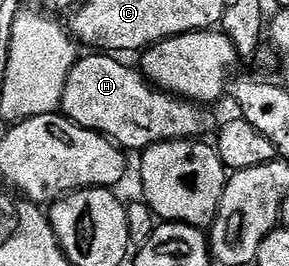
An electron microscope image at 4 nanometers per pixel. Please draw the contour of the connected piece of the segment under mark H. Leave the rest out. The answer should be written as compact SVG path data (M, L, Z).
M87 55L76 60L73 70L69 70L69 82L65 82L65 94L61 105L62 115L77 126L99 132L107 139L114 140L124 150L132 150L131 148L142 150L166 140L207 138L207 135L210 137L216 131L217 119L215 120L210 107L193 104L190 100L181 100L178 96L172 96L170 92L160 92L149 83L138 67L130 68L114 55Z

